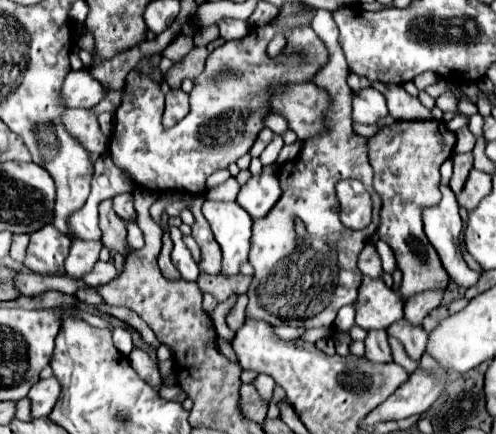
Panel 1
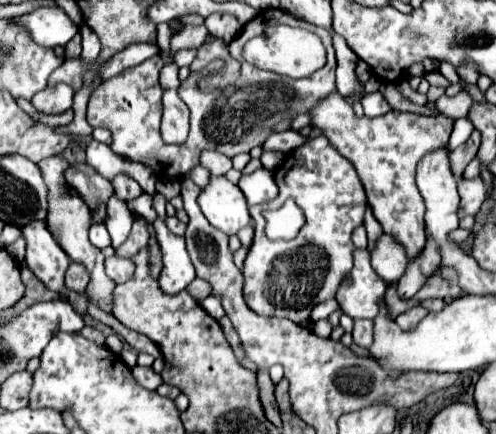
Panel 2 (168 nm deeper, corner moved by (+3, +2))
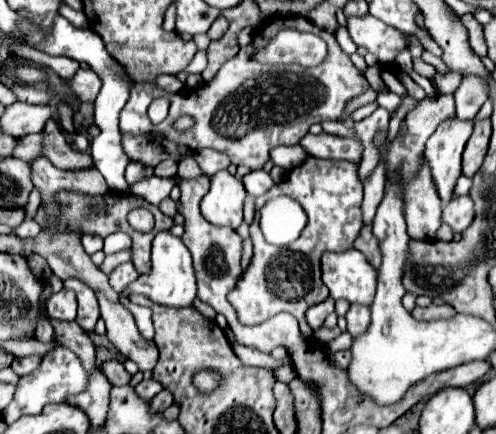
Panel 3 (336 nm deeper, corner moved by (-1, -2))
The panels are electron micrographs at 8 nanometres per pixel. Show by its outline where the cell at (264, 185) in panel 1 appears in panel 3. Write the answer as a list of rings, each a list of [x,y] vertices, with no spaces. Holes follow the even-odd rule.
[[[253,170],[253,172],[245,174],[243,176],[243,184],[245,184],[247,194],[253,196],[253,198],[263,196],[271,186],[275,186],[273,178],[265,170]]]

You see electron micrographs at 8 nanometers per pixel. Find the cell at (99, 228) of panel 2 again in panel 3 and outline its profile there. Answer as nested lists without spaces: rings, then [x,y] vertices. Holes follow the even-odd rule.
[[[85,234],[85,236],[81,238],[81,242],[83,242],[83,248],[85,248],[85,252],[87,252],[89,256],[95,254],[95,252],[99,252],[99,250],[103,248],[103,238],[97,236],[97,234]]]

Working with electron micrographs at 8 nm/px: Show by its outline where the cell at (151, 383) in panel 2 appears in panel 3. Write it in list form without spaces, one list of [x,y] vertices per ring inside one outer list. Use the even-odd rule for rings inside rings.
[[[141,380],[137,386],[135,386],[135,390],[139,392],[139,396],[141,398],[147,398],[147,400],[151,400],[155,394],[159,394],[163,388],[161,388],[161,384],[157,382],[157,380]]]

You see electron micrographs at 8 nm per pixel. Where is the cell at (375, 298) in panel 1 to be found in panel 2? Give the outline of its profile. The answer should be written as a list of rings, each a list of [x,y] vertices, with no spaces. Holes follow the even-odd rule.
[[[357,248],[353,252],[353,268],[337,290],[337,302],[341,310],[351,318],[373,320],[379,312],[379,298],[385,294],[385,284],[371,268],[369,252]]]

